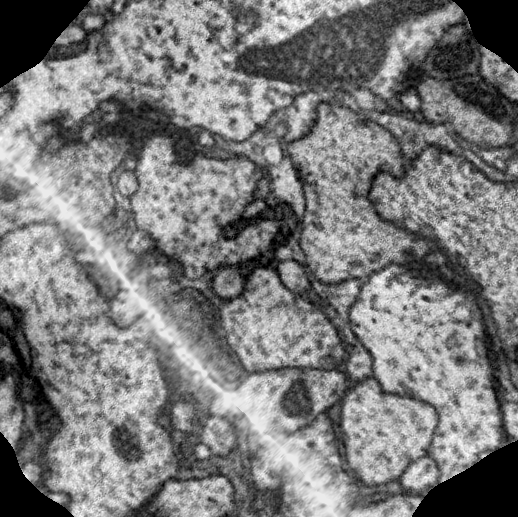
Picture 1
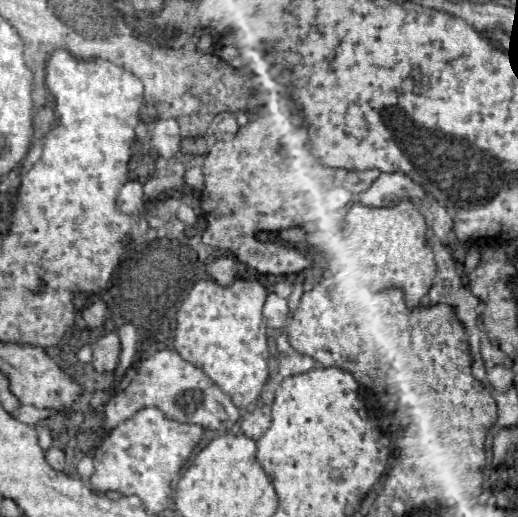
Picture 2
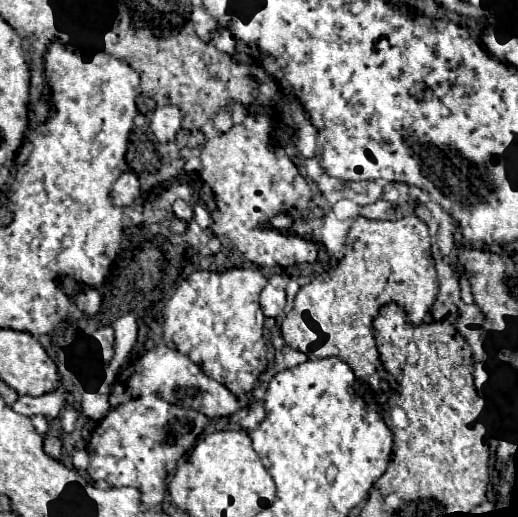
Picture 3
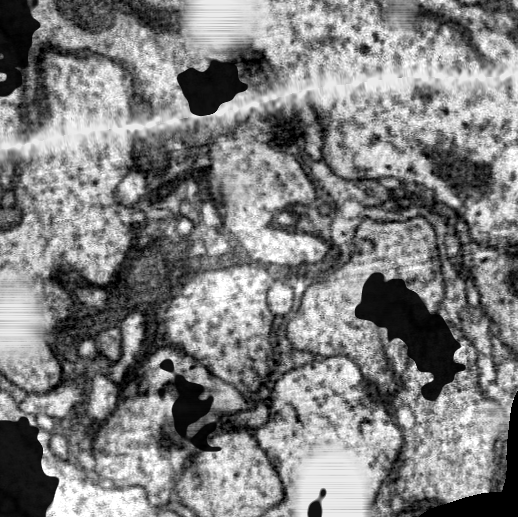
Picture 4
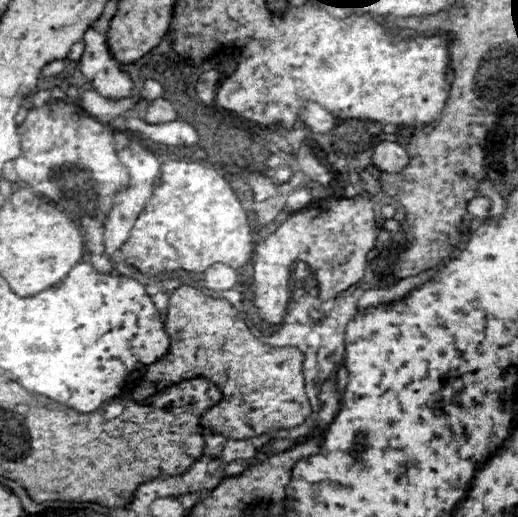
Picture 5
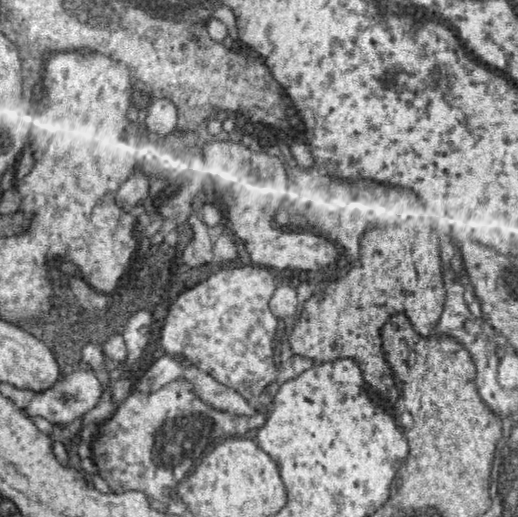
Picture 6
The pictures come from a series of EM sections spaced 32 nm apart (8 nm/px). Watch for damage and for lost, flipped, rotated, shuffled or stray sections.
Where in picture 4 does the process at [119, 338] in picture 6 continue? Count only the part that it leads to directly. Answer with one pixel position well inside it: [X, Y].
[109, 343]

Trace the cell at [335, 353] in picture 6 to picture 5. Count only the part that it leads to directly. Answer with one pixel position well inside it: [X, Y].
[263, 390]

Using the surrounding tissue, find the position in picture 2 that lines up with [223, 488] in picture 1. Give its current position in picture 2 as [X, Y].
[74, 393]

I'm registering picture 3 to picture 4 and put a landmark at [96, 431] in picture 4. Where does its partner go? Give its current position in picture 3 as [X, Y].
[89, 432]

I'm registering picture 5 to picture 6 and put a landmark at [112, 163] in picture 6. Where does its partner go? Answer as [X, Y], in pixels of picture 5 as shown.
[341, 95]

